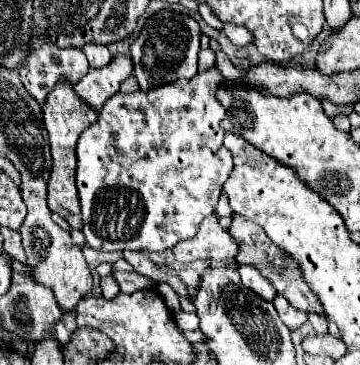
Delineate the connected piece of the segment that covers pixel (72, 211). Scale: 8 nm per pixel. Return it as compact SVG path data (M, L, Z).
M57 83L57 87L47 95L43 103L43 123L49 133L49 145L51 145L51 155L53 155L53 167L51 167L51 177L49 177L49 187L47 187L47 203L51 211L59 213L73 229L81 229L81 205L77 199L77 185L75 185L75 167L77 167L77 157L75 157L75 143L79 135L97 119L97 111L93 107L87 107L83 99L73 91L71 83Z

